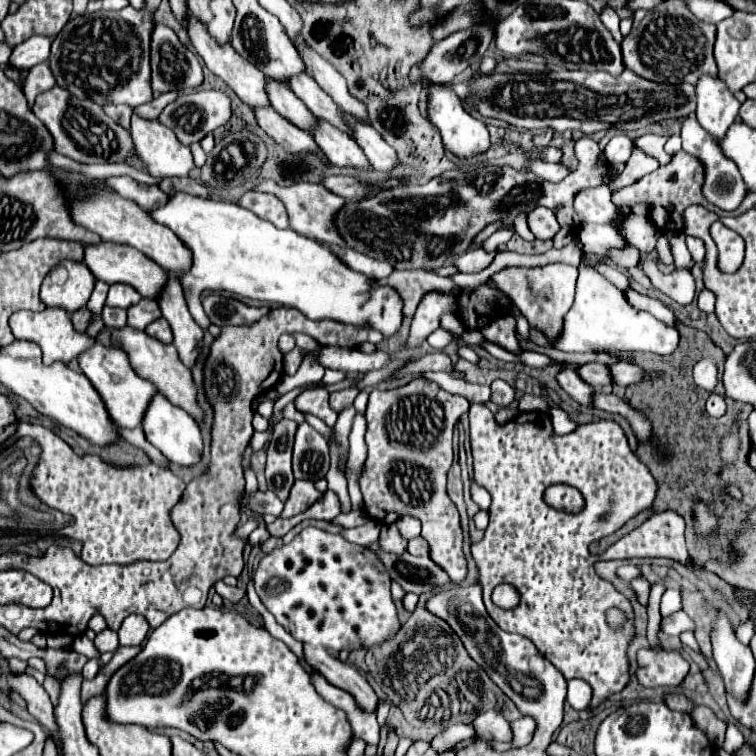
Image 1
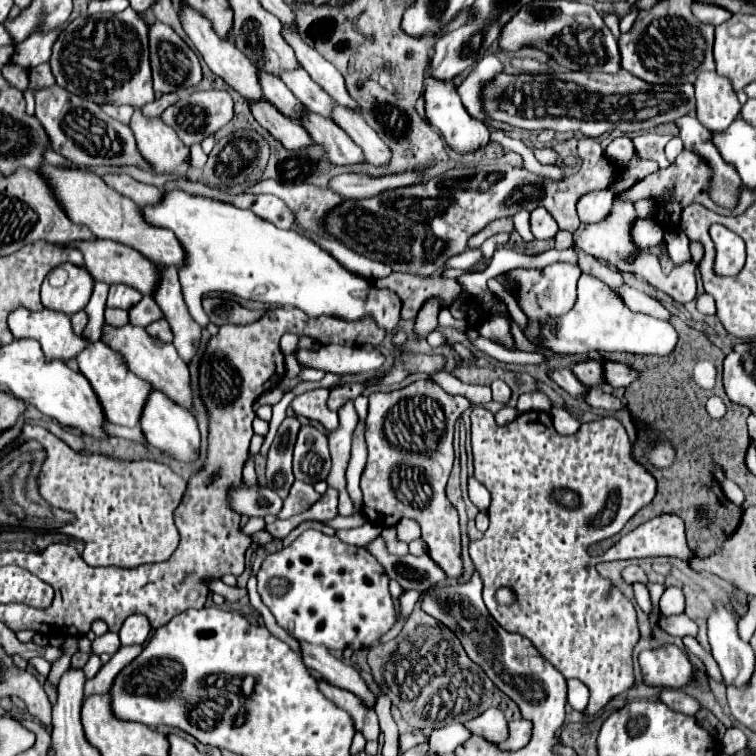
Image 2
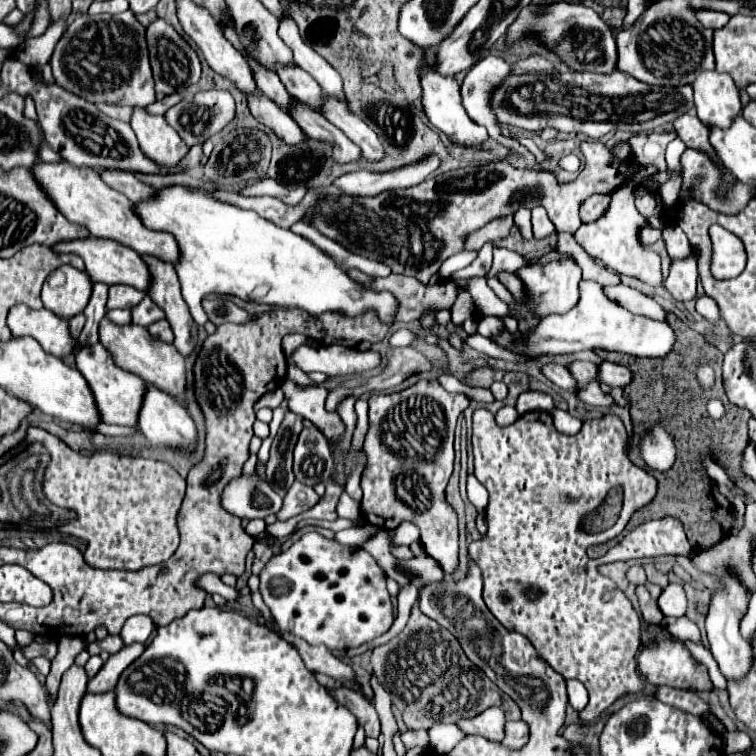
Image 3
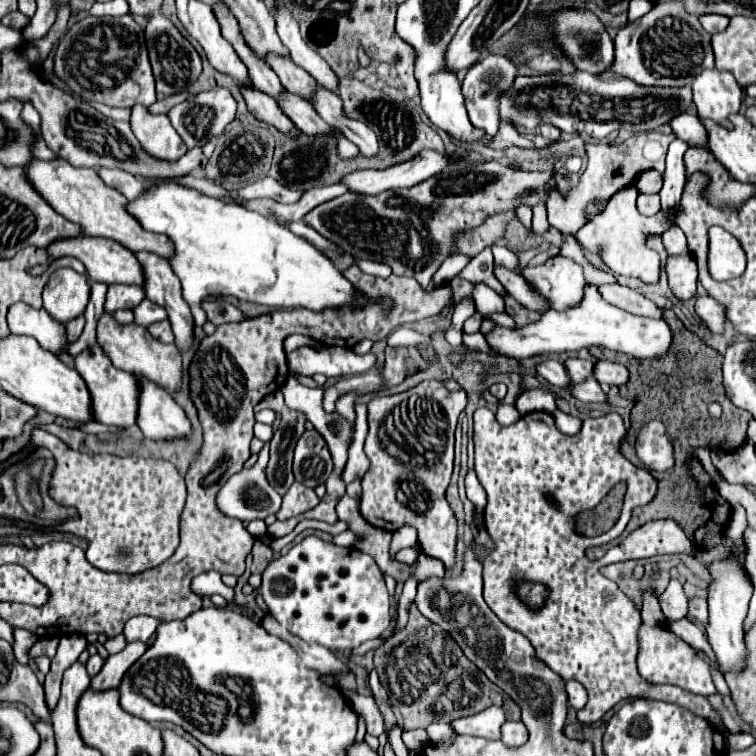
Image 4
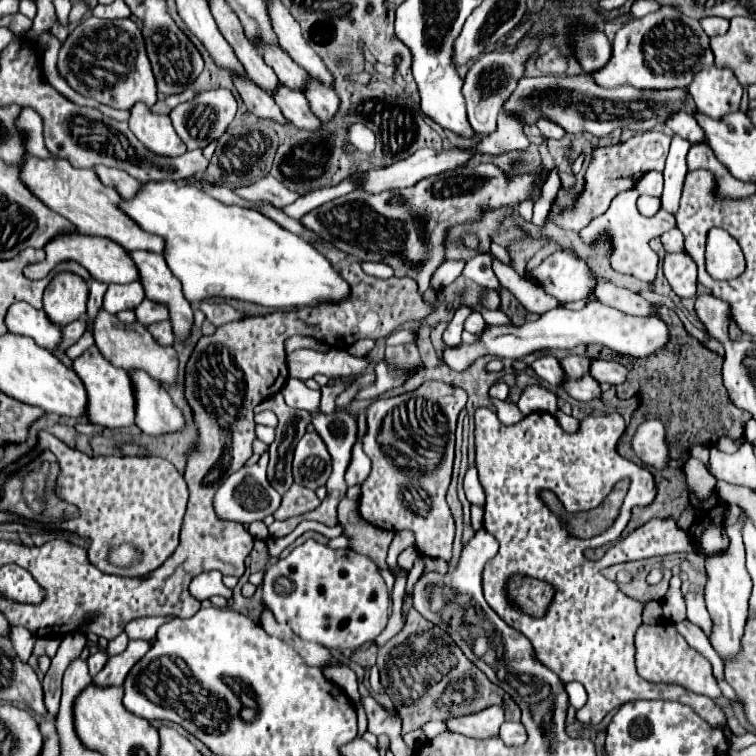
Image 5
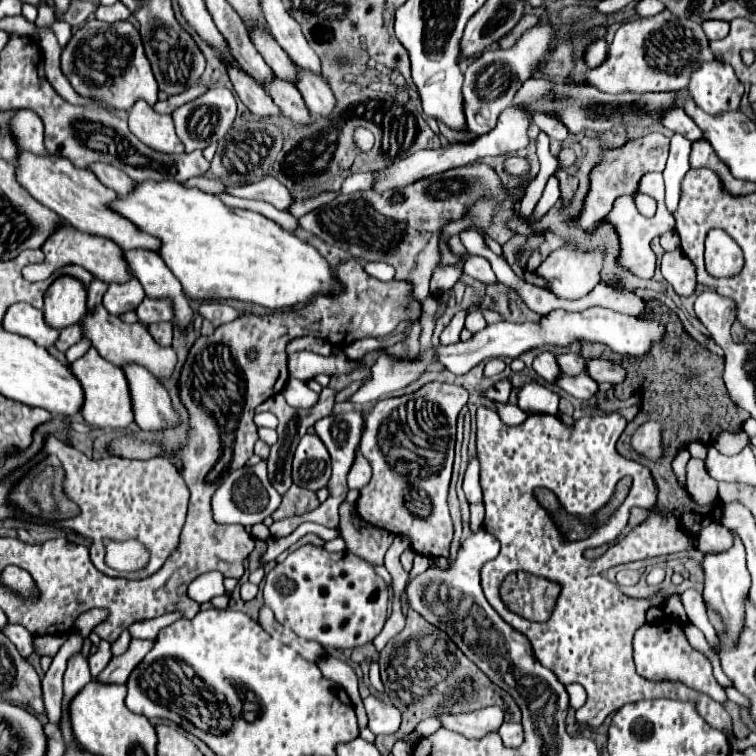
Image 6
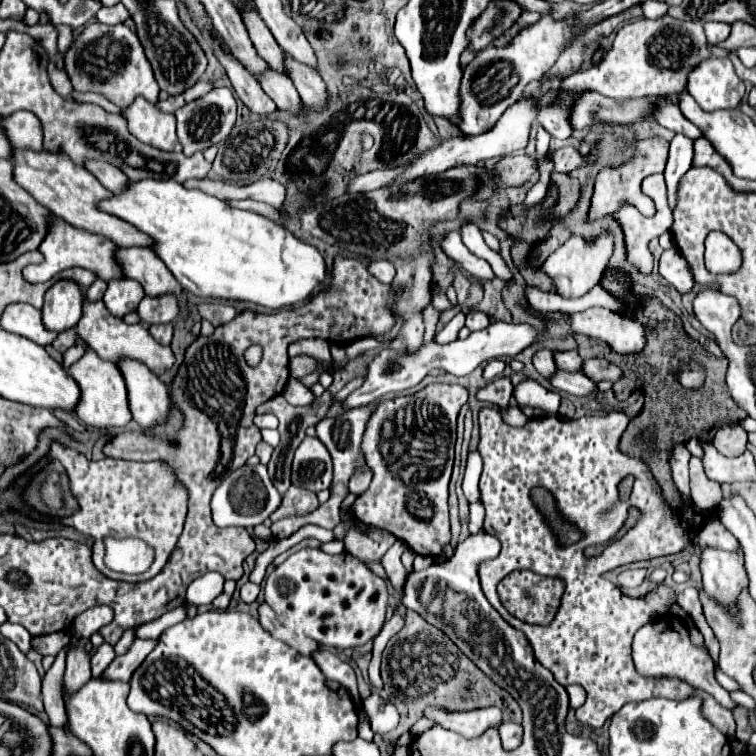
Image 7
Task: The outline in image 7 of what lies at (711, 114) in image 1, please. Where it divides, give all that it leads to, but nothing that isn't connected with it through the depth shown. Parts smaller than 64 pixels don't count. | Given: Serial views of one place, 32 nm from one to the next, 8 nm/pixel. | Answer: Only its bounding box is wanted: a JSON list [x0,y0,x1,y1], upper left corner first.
[686,58,746,110]

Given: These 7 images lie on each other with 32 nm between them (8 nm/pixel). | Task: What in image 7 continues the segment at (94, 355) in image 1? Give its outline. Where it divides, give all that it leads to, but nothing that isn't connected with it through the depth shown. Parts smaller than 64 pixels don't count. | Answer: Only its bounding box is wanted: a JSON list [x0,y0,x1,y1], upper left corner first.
[68,350,132,430]

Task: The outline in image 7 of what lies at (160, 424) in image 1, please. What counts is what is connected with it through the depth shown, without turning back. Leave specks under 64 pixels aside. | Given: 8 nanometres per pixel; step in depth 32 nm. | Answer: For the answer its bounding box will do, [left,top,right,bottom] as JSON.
[116,358,170,428]

